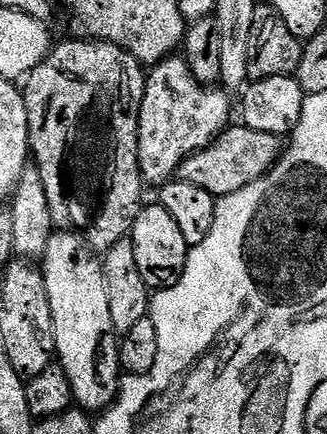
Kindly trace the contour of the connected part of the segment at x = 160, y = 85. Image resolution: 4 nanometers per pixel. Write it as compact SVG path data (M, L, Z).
M173 55L151 66L144 83L144 98L138 119L140 176L159 187L177 176L180 164L229 128L234 101L223 88L203 85L190 71L183 56Z

